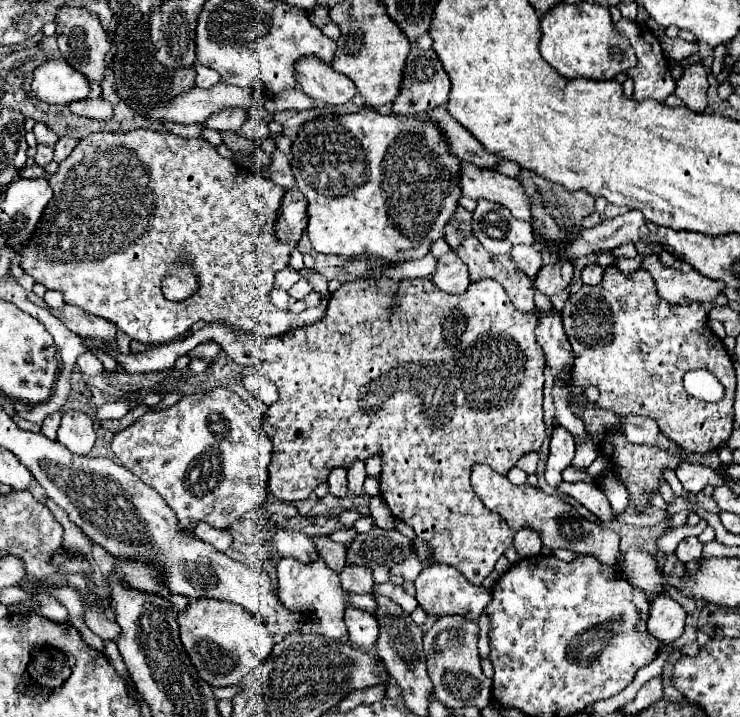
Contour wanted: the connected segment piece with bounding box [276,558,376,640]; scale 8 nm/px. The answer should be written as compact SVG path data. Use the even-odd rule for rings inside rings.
M282 558L276 564L276 580L278 580L278 598L288 610L304 610L304 616L312 616L312 624L304 624L310 632L340 640L344 636L344 612L348 606L360 608L364 612L376 614L374 594L354 594L346 592L340 584L340 574L332 572L322 558L316 558L310 564L302 564L298 560Z

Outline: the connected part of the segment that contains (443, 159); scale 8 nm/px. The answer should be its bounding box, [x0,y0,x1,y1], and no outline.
[290,108,462,262]

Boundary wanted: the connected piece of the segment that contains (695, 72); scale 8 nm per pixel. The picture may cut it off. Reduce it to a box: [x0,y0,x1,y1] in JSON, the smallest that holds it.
[676,64,706,112]

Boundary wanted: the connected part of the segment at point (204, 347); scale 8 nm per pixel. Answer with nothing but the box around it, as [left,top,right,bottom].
[188,342,220,362]

